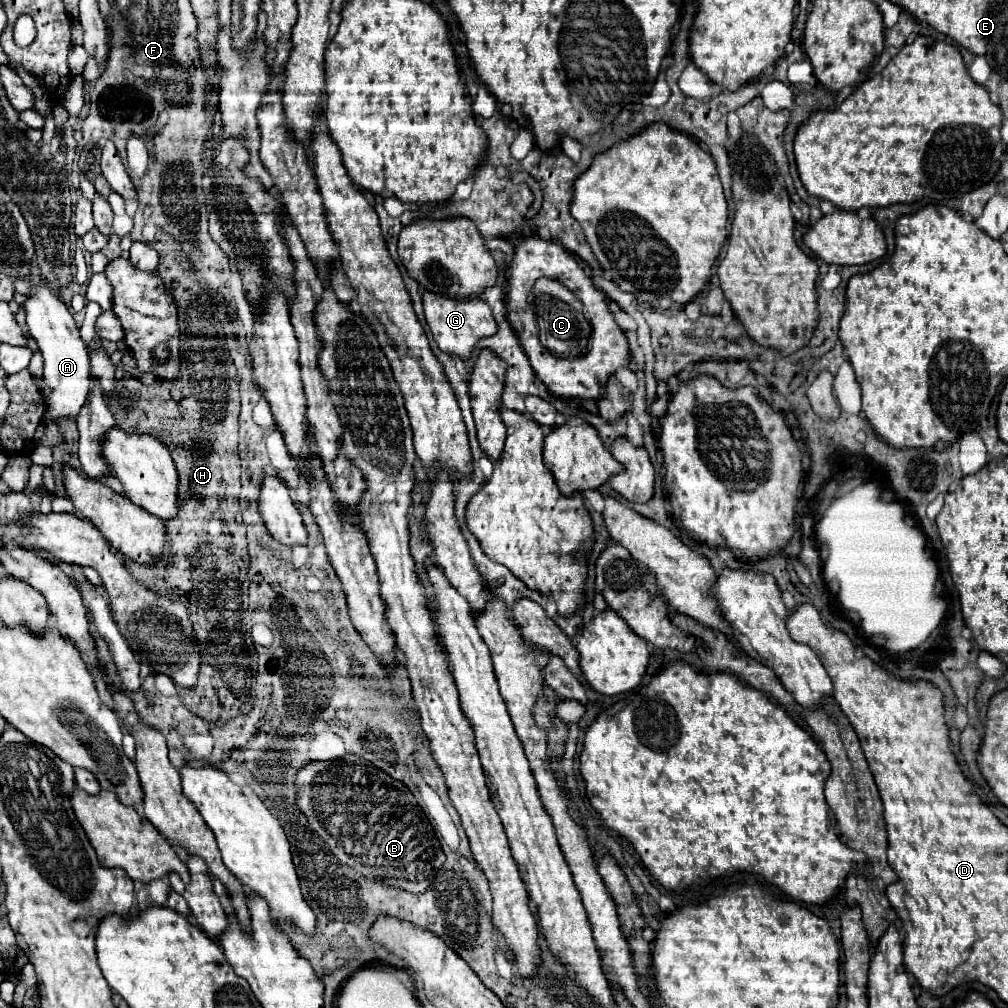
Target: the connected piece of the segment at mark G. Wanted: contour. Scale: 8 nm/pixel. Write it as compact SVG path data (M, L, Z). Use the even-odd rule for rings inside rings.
M423 291L423 309L425 309L425 321L433 333L435 343L445 353L457 355L461 359L467 359L477 343L477 339L485 335L493 335L497 331L497 323L491 315L491 307L481 297L467 297L467 299L453 299L447 295L437 295L431 291Z

